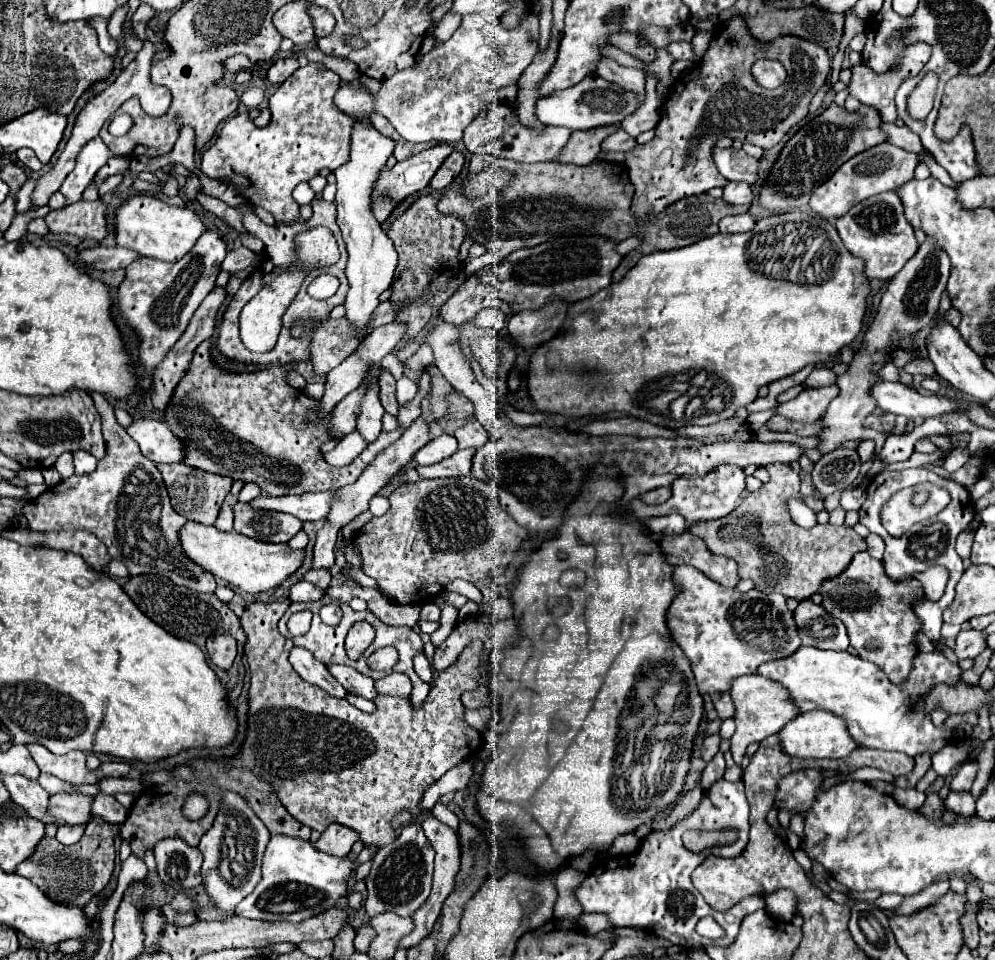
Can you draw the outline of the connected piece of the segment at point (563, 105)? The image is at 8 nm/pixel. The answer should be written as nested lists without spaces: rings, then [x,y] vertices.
[[[589,76],[571,88],[555,90],[549,96],[537,98],[535,102],[535,116],[543,126],[565,126],[571,130],[589,130],[605,124],[619,124],[633,110],[637,110],[635,96],[599,76]]]

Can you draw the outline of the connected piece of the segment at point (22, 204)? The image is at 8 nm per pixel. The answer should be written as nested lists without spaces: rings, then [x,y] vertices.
[[[29,179],[17,193],[16,210],[18,213],[25,212],[32,206],[31,194],[36,186],[36,180]]]

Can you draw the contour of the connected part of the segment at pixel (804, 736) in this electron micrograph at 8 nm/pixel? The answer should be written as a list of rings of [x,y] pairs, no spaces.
[[[811,710],[799,714],[791,722],[787,722],[787,726],[783,726],[777,736],[781,740],[783,752],[791,758],[845,758],[851,750],[857,748],[857,744],[845,730],[845,722],[825,710]]]

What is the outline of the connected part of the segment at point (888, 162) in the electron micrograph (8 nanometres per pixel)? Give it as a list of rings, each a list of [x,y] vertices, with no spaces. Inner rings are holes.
[[[883,142],[875,148],[865,150],[863,154],[857,154],[855,158],[847,160],[825,184],[821,184],[811,194],[809,206],[821,218],[827,218],[829,222],[833,222],[835,218],[845,216],[861,200],[875,196],[875,194],[881,194],[881,192],[887,192],[887,190],[895,190],[899,184],[911,180],[915,166],[917,166],[917,154],[905,152],[889,142]]]

